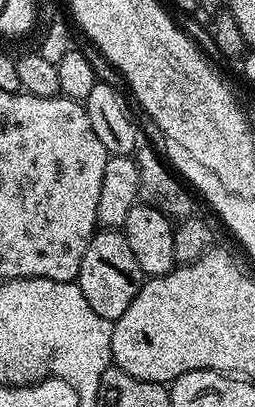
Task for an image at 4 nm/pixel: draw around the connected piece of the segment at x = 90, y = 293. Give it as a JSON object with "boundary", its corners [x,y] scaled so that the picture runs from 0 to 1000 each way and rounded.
{"boundary":[[[447,560],[376,568],[333,614],[333,634],[318,634],[318,663],[302,690],[318,720],[376,771],[439,791],[467,786],[475,771],[506,762],[506,742],[537,732],[565,686],[553,654],[537,654],[537,634],[522,634],[522,614],[506,614],[506,595],[478,568]]]}

